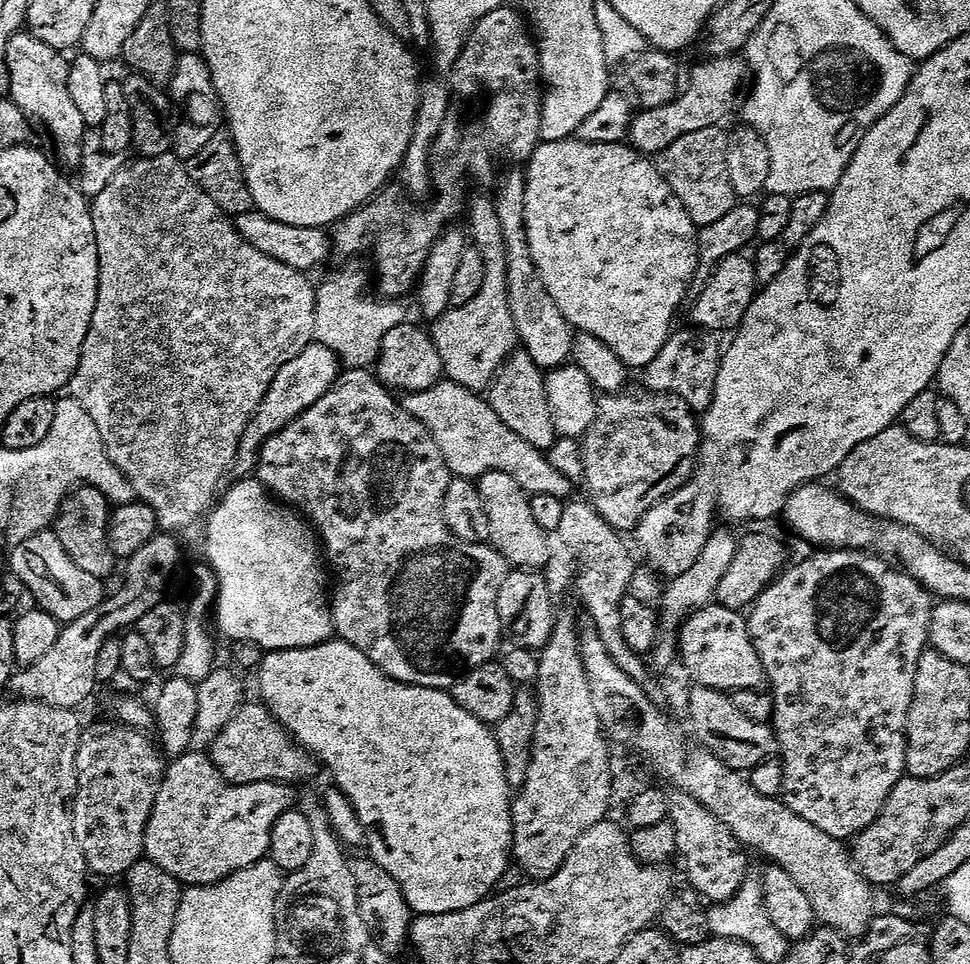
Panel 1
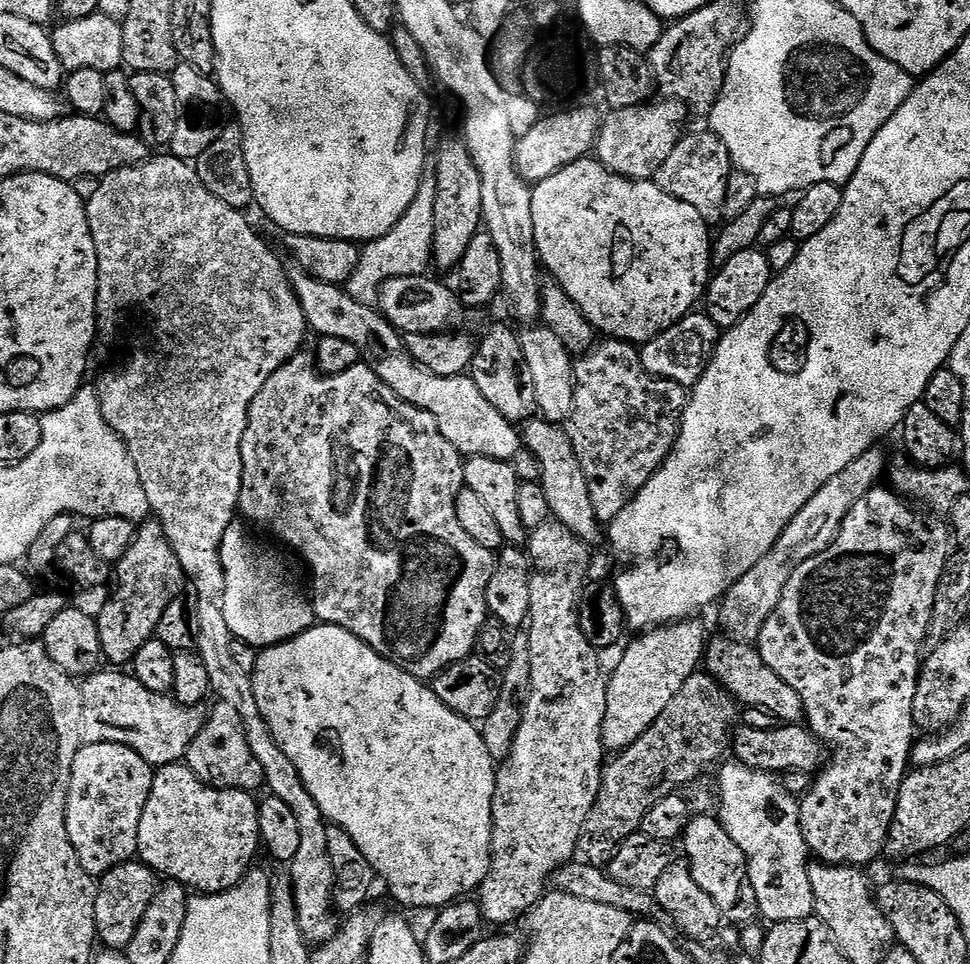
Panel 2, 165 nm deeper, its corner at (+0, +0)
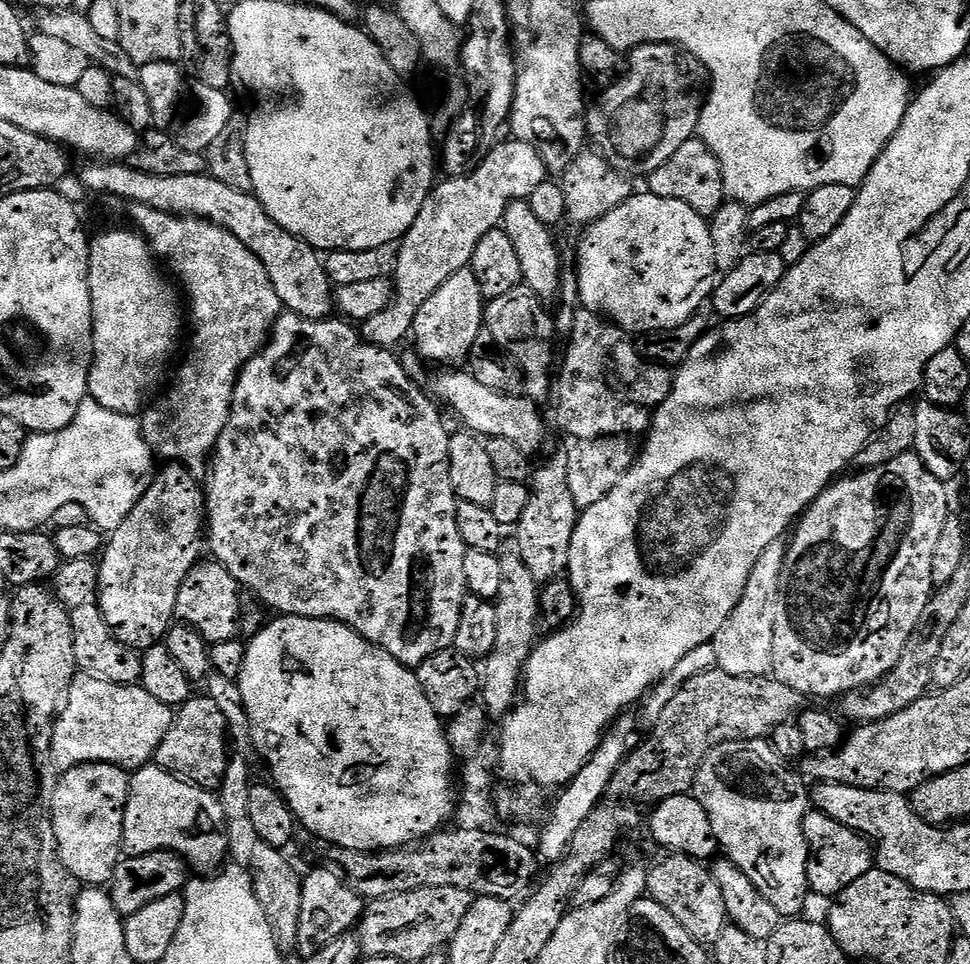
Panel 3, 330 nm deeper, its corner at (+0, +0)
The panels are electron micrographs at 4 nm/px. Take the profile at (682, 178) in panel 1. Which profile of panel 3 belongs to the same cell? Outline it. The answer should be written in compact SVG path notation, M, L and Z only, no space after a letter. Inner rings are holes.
M699 138L682 141L665 164L657 163L651 169L646 181L647 191L651 195L686 202L686 206L690 206L698 215L705 218L711 218L726 203L722 166L710 150L710 146L706 146Z

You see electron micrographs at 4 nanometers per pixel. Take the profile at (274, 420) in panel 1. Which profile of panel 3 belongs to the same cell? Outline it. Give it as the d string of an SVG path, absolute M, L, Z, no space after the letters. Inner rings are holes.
M508 138L505 144L500 142L490 148L488 156L478 166L476 172L462 177L444 178L441 184L439 181L429 192L426 202L422 202L422 210L418 210L418 218L414 218L410 230L399 241L394 274L392 274L392 301L386 310L374 314L372 318L361 323L360 333L363 339L368 344L389 350L398 347L396 345L404 338L406 340L411 335L414 318L417 317L417 312L422 308L423 303L458 270L471 265L474 246L478 246L478 242L482 242L483 236L490 234L490 230L501 227L508 207L516 200L531 198L534 190L545 184L549 176L548 167L544 165L534 146L515 138Z

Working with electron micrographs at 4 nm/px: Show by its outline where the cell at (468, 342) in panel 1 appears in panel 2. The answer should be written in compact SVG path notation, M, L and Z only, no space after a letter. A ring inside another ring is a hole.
M431 275L392 278L380 287L379 311L401 334L408 336L430 336L456 330L464 320L466 309L459 295L444 284L431 280Z

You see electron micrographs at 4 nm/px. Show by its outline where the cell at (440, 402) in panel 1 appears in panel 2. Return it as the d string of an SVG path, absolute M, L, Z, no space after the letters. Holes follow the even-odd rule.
M289 267L287 274L294 294L302 306L302 314L306 318L309 329L313 333L317 332L316 336L320 338L329 336L352 342L360 352L361 361L367 364L370 370L374 370L374 374L378 374L378 378L382 378L382 382L386 382L386 386L390 390L394 390L394 394L398 394L398 398L431 414L442 438L446 438L446 442L450 442L450 446L459 450L461 457L485 456L509 462L515 461L516 455L522 451L522 436L517 425L513 421L507 420L502 414L498 414L498 410L494 410L494 406L490 406L490 402L486 402L486 398L482 398L482 390L478 390L478 386L474 386L471 375L439 376L420 367L416 359L408 353L405 337L384 317L383 312L377 310L373 305L358 302L341 285L318 282L318 278L306 274L301 268Z

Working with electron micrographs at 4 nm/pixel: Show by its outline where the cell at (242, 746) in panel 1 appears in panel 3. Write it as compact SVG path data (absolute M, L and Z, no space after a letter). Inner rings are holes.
M193 694L186 703L175 709L172 717L170 730L166 732L166 738L162 740L154 757L154 764L157 768L164 768L167 772L181 778L187 778L193 784L199 784L202 788L209 790L219 789L220 783L224 781L224 775L228 769L230 759L230 737L228 735L228 723L226 714L218 710L218 705L207 694Z

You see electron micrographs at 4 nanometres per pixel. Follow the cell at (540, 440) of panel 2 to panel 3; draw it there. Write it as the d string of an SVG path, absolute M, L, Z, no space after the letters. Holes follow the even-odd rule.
M467 370L441 372L444 373L437 378L436 384L467 431L475 432L481 438L490 436L506 438L514 442L514 446L529 454L535 454L543 446L544 416L540 413L541 405L537 401L530 400L523 394L511 396L505 392L490 390L490 386L482 386L482 382L478 382L478 378L474 378Z

